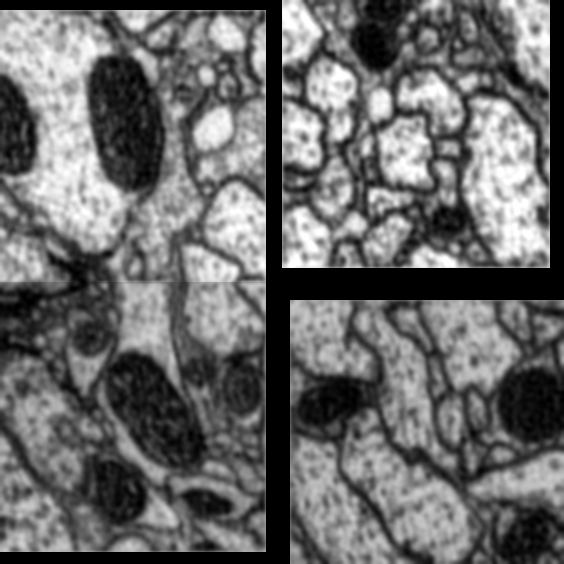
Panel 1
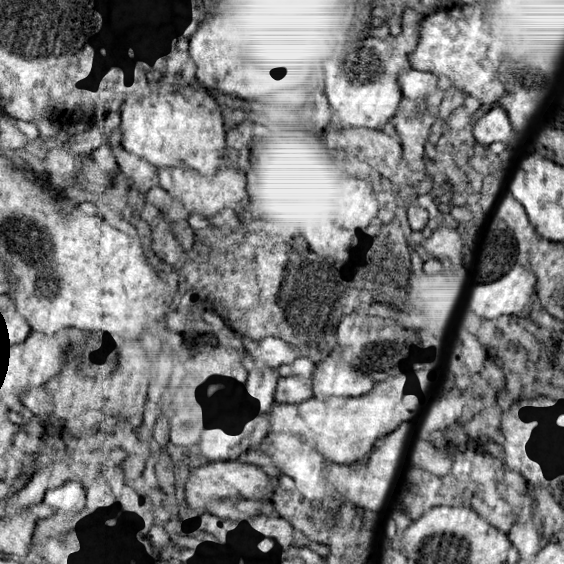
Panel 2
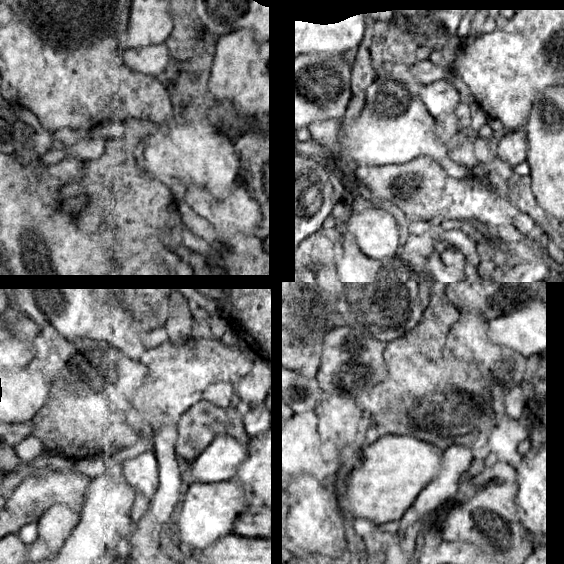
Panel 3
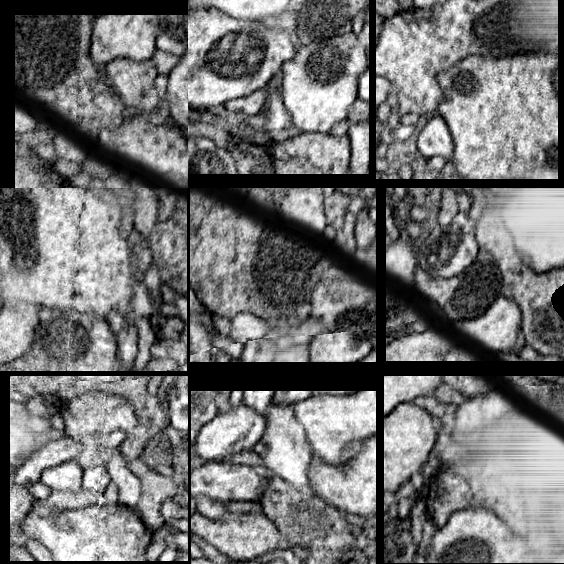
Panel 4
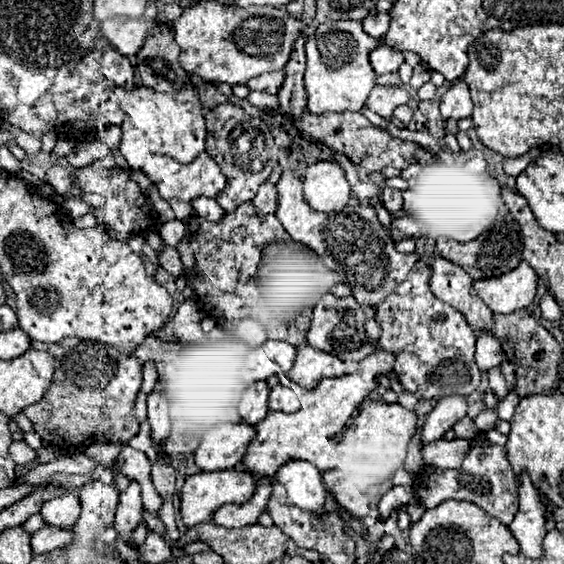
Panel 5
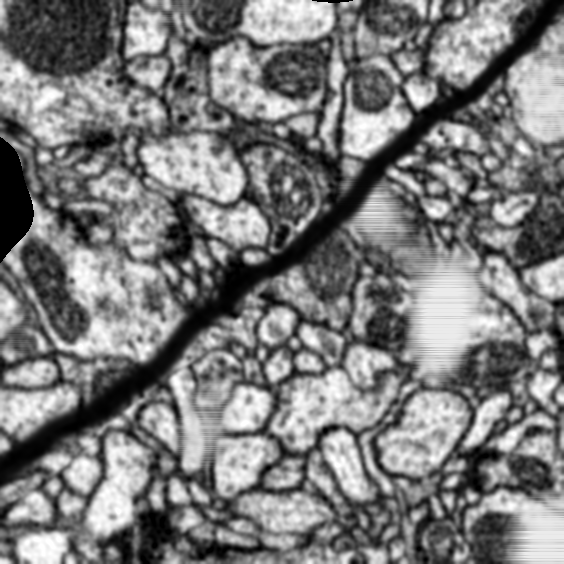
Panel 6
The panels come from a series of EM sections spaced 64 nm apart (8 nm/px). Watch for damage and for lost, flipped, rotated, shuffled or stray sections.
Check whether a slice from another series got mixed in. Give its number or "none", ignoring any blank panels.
1

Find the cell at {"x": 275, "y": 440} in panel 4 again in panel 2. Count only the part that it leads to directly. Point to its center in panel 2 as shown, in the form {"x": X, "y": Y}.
{"x": 298, "y": 462}

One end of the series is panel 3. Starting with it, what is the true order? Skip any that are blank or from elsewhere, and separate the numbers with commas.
3, 6, 5, 2, 4

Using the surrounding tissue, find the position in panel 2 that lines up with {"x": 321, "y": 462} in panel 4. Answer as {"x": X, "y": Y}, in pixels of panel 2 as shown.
{"x": 331, "y": 461}

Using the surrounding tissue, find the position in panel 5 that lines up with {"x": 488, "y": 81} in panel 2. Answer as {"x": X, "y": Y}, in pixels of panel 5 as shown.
{"x": 449, "y": 56}

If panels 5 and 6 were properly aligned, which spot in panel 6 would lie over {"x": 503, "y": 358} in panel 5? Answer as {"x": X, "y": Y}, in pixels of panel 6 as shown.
{"x": 554, "y": 345}

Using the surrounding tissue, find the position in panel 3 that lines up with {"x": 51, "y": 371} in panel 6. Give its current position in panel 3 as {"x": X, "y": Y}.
{"x": 28, "y": 348}

